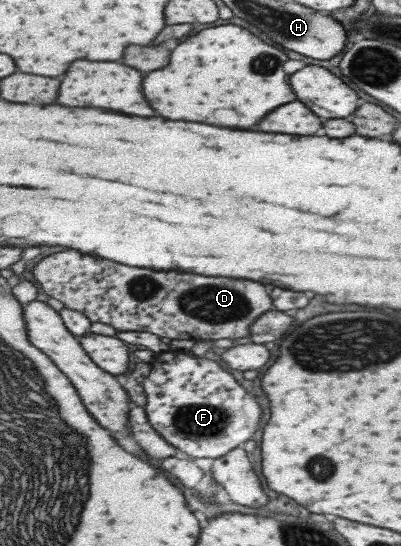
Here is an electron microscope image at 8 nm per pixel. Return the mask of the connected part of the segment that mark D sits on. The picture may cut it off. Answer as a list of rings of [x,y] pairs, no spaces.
[[[78,250],[44,258],[32,274],[48,296],[84,313],[92,322],[109,324],[116,331],[151,332],[174,340],[244,338],[250,334],[250,324],[274,308],[268,288],[254,280],[132,268]]]

